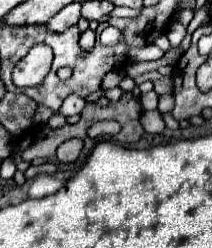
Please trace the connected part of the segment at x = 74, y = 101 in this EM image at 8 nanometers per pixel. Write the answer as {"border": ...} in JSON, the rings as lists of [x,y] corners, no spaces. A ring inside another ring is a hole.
{"border":[[[71,94],[71,96],[65,98],[65,102],[63,102],[63,106],[59,108],[59,112],[61,112],[63,116],[73,116],[73,114],[79,114],[87,104],[89,104],[89,102],[87,102],[85,98],[81,98],[81,96],[77,96],[77,94]]]}

